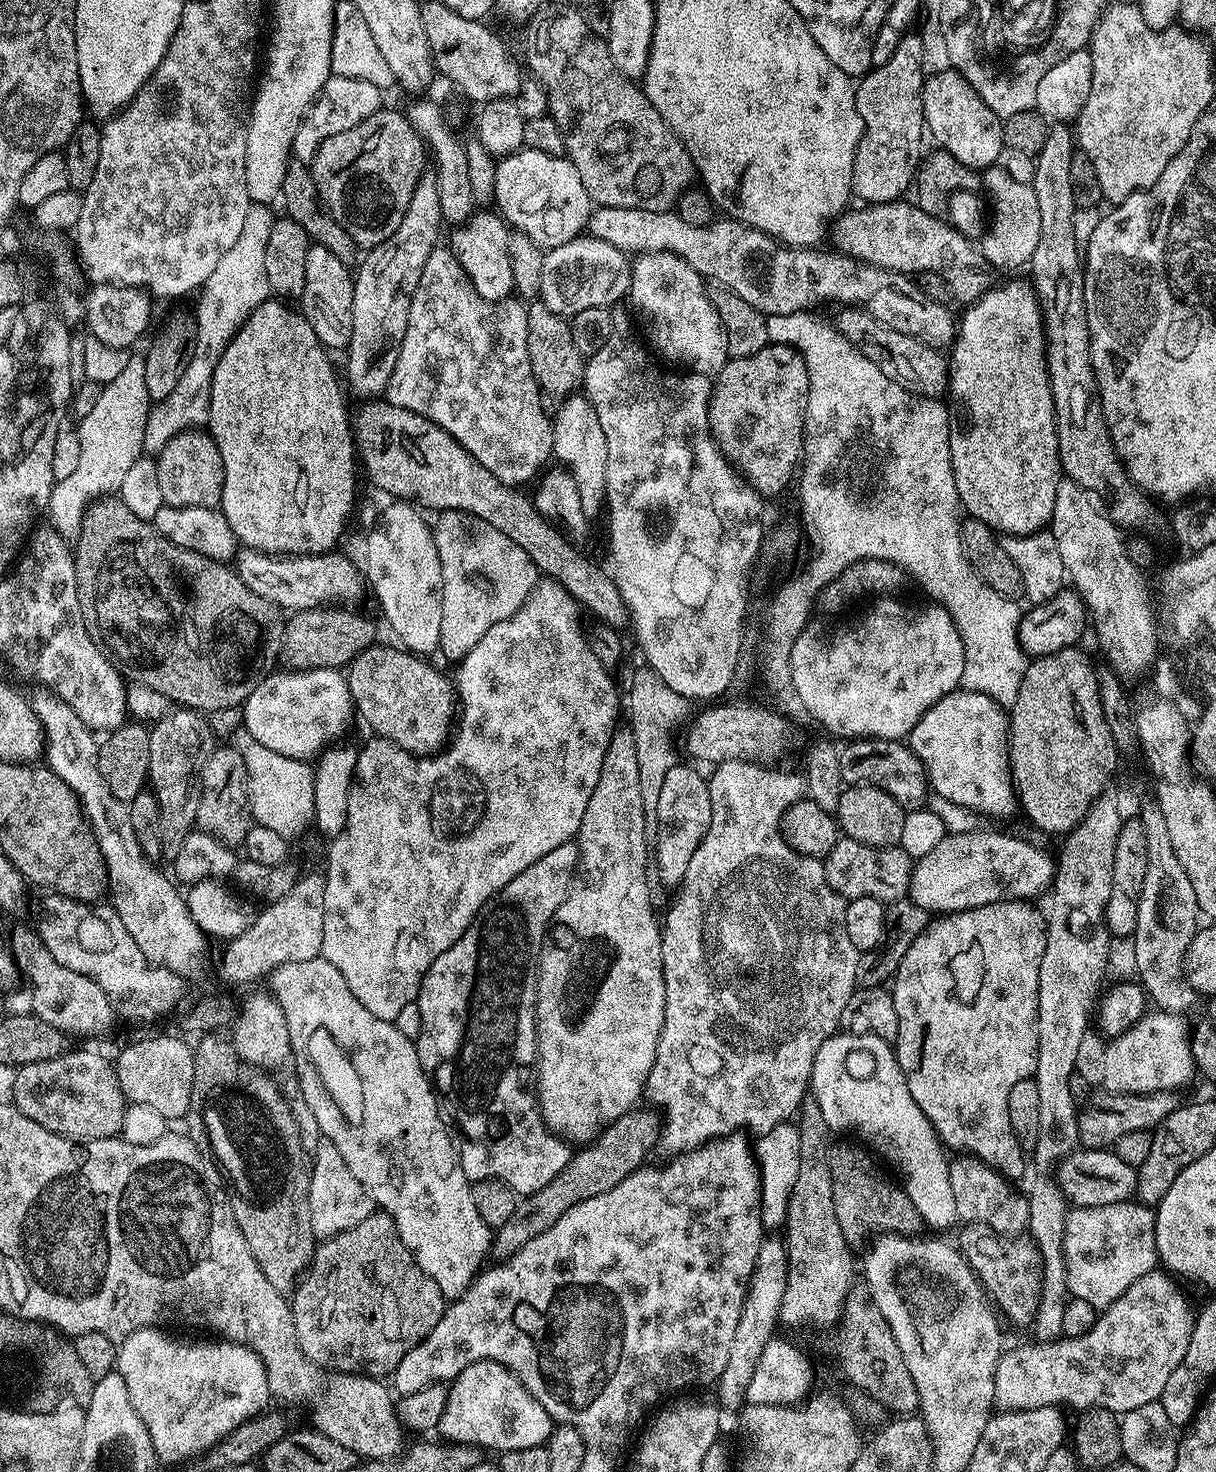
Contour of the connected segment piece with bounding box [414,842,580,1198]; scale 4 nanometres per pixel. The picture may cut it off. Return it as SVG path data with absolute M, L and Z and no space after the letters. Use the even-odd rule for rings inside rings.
M569 842L550 850L550 854L538 858L538 862L534 862L534 866L526 866L526 870L522 870L522 874L518 874L518 878L506 882L506 886L498 895L491 896L484 903L480 913L472 919L470 926L462 934L462 938L458 938L458 942L454 942L454 946L450 946L450 950L438 954L438 958L432 963L430 970L426 970L420 983L418 1003L422 1014L422 1030L420 1036L414 1041L416 1053L422 1070L432 1082L432 1090L436 1093L436 1105L440 1111L440 1117L446 1130L452 1135L452 1143L456 1145L458 1163L462 1166L464 1175L469 1181L500 1180L503 1184L509 1184L513 1192L524 1198L533 1196L535 1192L542 1190L542 1186L546 1186L554 1178L558 1178L560 1171L568 1165L568 1161L574 1155L573 1149L568 1149L571 1147L565 1141L549 1132L544 1126L544 1121L540 1119L540 1110L534 1091L534 1069L536 1066L536 970L540 958L540 946L546 939L546 933L558 906L564 901L568 889L574 883L579 862L580 849L576 847L575 843Z

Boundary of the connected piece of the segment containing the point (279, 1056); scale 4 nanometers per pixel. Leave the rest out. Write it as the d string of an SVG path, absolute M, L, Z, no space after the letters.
M264 990L246 997L244 1005L238 1008L231 1030L231 1048L244 1063L267 1073L281 1093L299 1093L300 1083L296 1077L296 1060L292 1057L289 1031L286 1030L286 1016L282 1014L282 1008L272 997L271 991Z

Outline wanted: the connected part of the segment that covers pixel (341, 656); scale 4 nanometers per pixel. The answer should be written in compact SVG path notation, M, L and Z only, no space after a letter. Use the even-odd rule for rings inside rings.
M325 606L291 613L282 624L279 663L284 663L285 669L297 672L311 668L340 670L351 664L358 653L377 639L375 626L367 624L362 613L352 611L356 610L348 606Z

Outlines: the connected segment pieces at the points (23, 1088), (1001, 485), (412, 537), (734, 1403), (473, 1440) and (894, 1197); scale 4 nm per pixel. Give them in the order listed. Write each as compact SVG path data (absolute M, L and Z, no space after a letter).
M65 1050L58 1057L33 1064L21 1064L15 1069L16 1077L12 1080L11 1103L26 1118L38 1122L59 1136L68 1140L106 1140L115 1137L122 1126L126 1101L116 1081L116 1074L111 1063L108 1064L96 1052L72 1052Z
M1027 279L1012 280L1001 288L993 287L963 311L964 317L959 317L956 339L950 348L950 392L968 411L968 429L961 436L951 437L952 469L960 507L971 519L986 522L997 534L1028 536L1041 531L1051 521L1062 479L1040 302L1036 289Z
M391 501L385 506L380 512L380 517L376 520L376 525L368 532L368 537L364 540L364 564L362 560L362 568L366 573L367 583L376 591L377 596L380 598L380 606L384 610L384 616L388 619L388 624L392 627L392 632L397 636L399 643L403 645L407 651L413 654L428 654L424 652L432 652L441 647L440 642L440 631L442 630L442 606L440 605L440 587L442 586L442 566L438 562L438 550L436 549L436 537L434 535L433 529L424 521L425 513L421 511L415 503L409 501Z
M764 1239L758 1250L756 1268L747 1283L748 1294L744 1298L742 1314L738 1318L738 1330L734 1332L734 1342L730 1342L730 1358L718 1381L718 1389L720 1388L718 1404L721 1409L736 1407L739 1409L745 1403L748 1383L754 1374L758 1358L764 1347L777 1335L776 1328L778 1329L782 1294L786 1290L787 1273L788 1250L785 1241Z
M476 1360L460 1371L455 1380L447 1385L448 1397L438 1427L439 1434L452 1444L470 1444L481 1450L493 1448L496 1454L510 1450L526 1450L541 1447L554 1431L552 1421L542 1406L516 1380L512 1372L493 1360Z
M833 1143L828 1149L830 1178L834 1192L834 1214L838 1226L842 1228L842 1234L849 1242L856 1242L863 1236L871 1237L873 1234L919 1233L919 1228L922 1228L920 1215L918 1210L914 1210L914 1204L904 1193L903 1187L895 1179L887 1180L872 1165L873 1157L867 1151L864 1152L859 1152L848 1144Z

